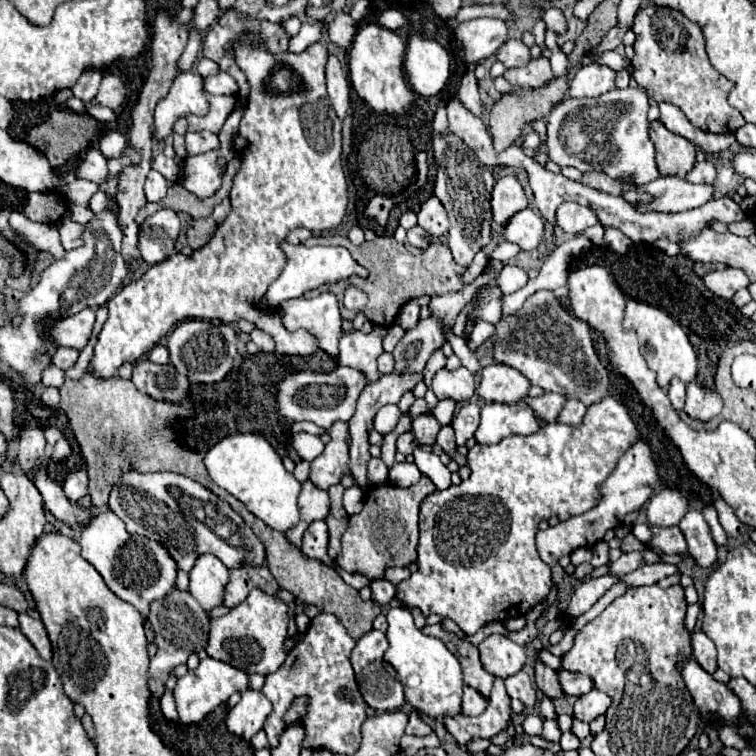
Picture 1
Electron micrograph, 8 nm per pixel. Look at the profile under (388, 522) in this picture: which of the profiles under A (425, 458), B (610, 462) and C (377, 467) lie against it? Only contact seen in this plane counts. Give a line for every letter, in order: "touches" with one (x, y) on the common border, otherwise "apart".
A: touches (431, 480)
B: touches (418, 521)
C: touches (380, 485)

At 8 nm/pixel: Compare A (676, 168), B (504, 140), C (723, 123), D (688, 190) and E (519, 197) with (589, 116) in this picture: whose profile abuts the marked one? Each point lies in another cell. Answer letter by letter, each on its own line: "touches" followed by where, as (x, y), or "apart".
A: touches (654, 150)
B: touches (555, 106)
C: touches (643, 89)
D: touches (647, 183)
E: apart

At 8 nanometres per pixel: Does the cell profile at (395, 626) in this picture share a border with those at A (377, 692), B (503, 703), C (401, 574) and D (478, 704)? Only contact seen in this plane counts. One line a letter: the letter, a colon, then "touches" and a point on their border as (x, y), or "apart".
A: touches (393, 667)
B: touches (449, 715)
C: apart
D: touches (461, 699)

